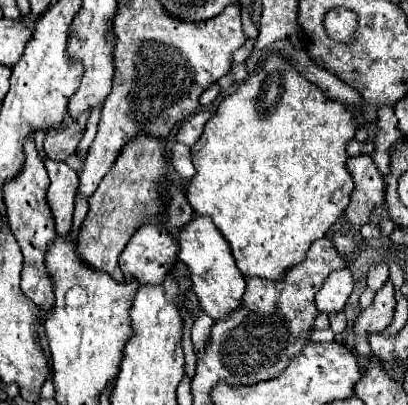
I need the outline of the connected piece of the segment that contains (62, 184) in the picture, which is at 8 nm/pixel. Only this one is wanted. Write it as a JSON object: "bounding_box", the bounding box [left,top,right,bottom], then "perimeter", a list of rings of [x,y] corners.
{"bounding_box":[45,159,79,235],"perimeter":[[[45,159],[45,169],[51,179],[47,189],[47,203],[57,223],[57,235],[65,235],[65,231],[69,231],[73,225],[73,199],[77,193],[79,177],[65,161]]]}

